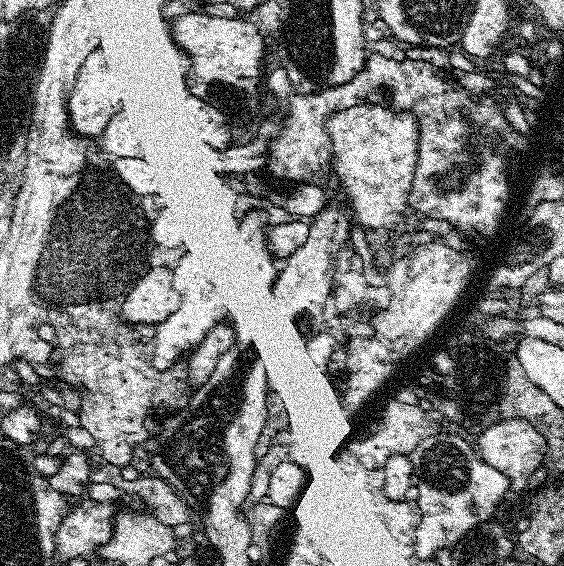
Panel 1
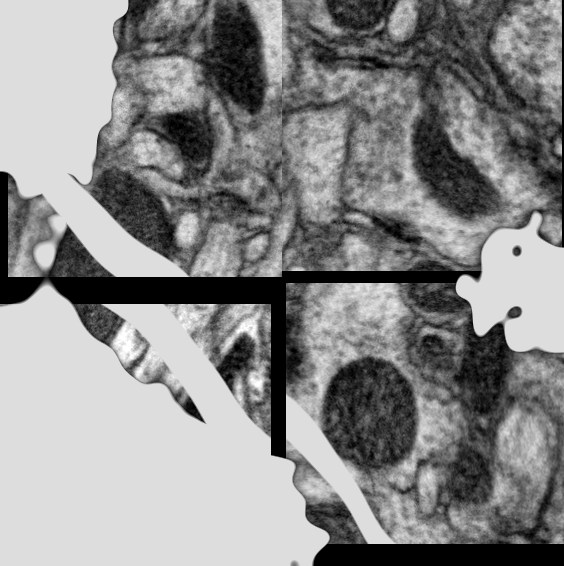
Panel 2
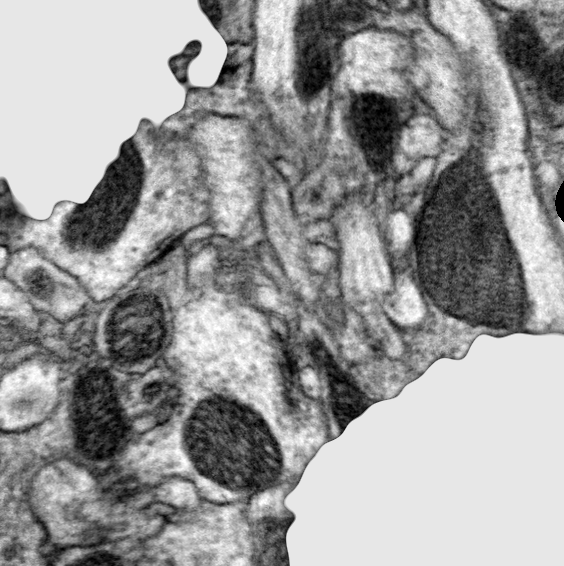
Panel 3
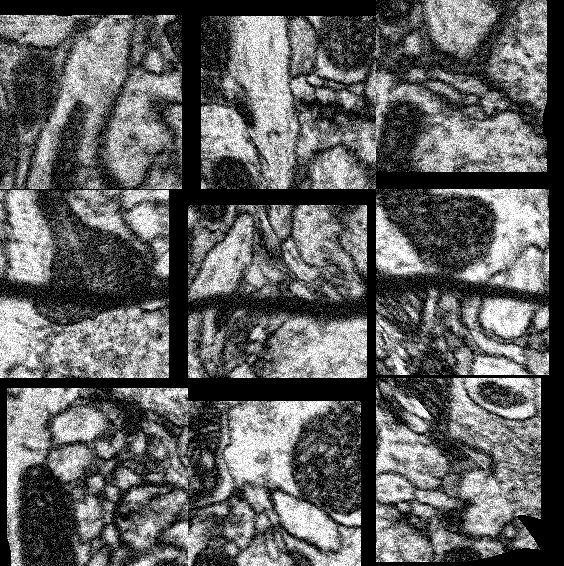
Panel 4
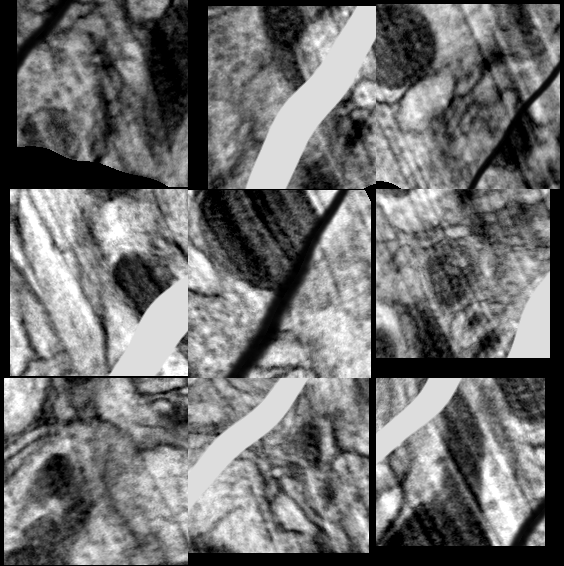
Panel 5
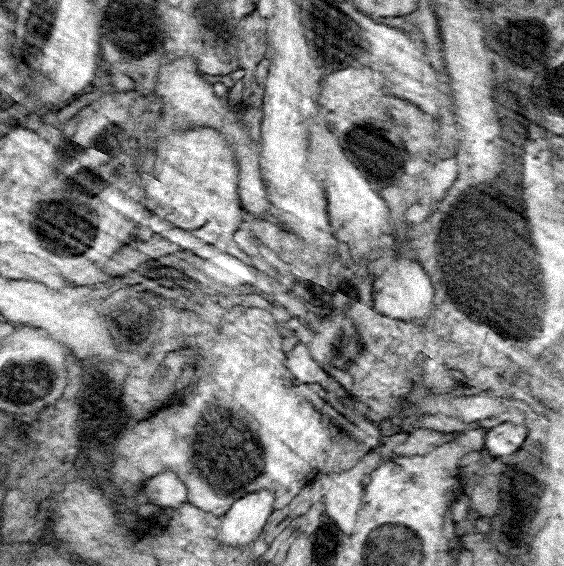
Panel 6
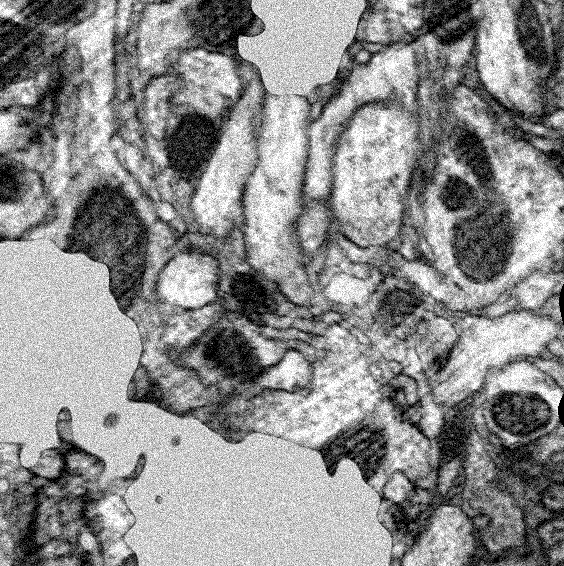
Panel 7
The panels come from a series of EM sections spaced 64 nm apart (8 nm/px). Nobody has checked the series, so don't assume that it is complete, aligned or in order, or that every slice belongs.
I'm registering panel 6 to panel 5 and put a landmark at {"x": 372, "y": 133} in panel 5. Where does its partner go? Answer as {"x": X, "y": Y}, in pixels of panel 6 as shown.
{"x": 165, "y": 535}

